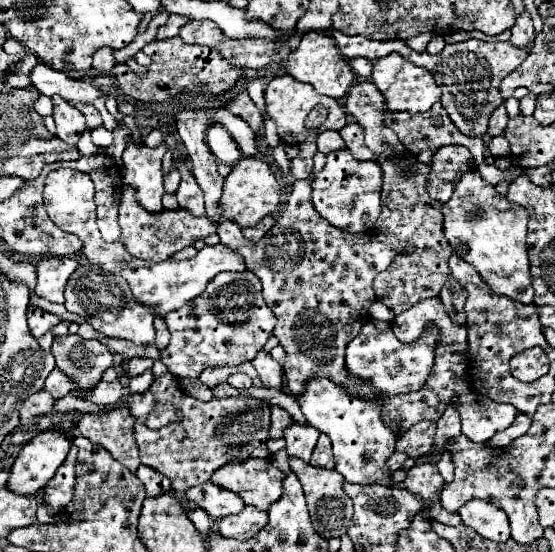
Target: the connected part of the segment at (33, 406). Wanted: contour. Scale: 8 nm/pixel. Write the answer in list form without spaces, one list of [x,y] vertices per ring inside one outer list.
[[[41,390],[37,394],[31,394],[25,400],[25,404],[21,406],[21,430],[31,430],[33,420],[37,416],[51,414],[51,408],[53,408],[53,398],[45,390]]]

